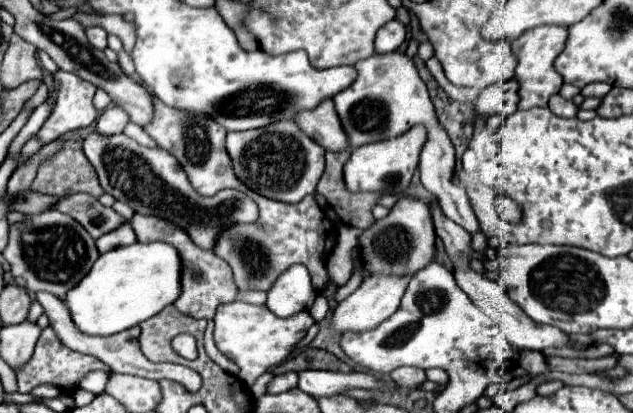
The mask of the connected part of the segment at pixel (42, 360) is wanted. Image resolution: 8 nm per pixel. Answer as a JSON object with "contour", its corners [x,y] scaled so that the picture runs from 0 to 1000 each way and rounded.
{"contour":[[[73,794],[73,799],[66,799],[66,809],[63,809],[63,818],[60,818],[60,828],[57,828],[57,847],[54,847],[47,877],[38,881],[38,886],[25,901],[25,910],[28,910],[28,949],[38,949],[38,954],[41,954],[41,949],[47,949],[54,935],[70,930],[70,925],[85,930],[85,935],[92,935],[92,939],[98,939],[98,944],[104,944],[104,939],[120,939],[123,920],[126,920],[136,901],[142,901],[142,896],[171,896],[171,886],[167,886],[164,877],[158,877],[155,867],[133,862],[133,857],[126,857],[126,852],[107,847],[101,833],[95,833],[95,823],[88,818],[88,809],[85,809],[79,794]]]}

